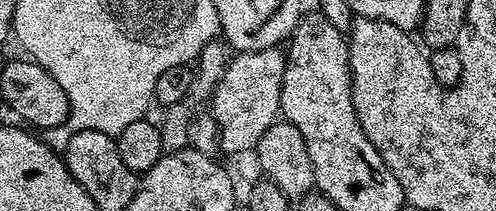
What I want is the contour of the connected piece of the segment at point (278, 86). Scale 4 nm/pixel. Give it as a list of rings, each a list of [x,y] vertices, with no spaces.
[[[281,47],[265,48],[259,52],[240,52],[226,65],[226,72],[214,86],[212,115],[218,123],[221,151],[250,152],[257,149],[264,130],[279,119],[282,103],[282,79],[286,69],[286,53]]]

